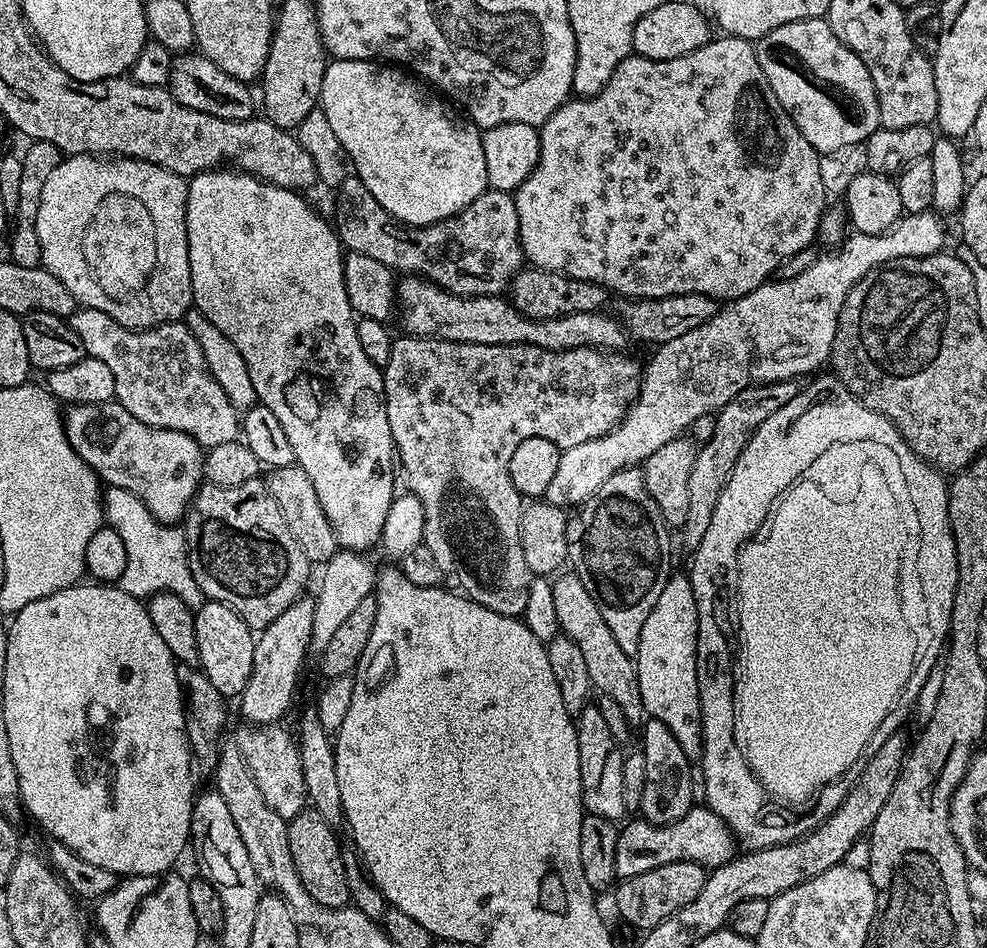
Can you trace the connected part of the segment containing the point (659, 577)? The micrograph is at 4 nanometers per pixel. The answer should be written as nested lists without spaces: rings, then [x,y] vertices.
[[[636,466],[618,470],[614,478],[606,478],[594,495],[568,516],[567,563],[571,571],[582,578],[582,586],[586,586],[590,598],[594,598],[594,606],[602,610],[602,618],[606,618],[610,634],[614,634],[618,646],[622,646],[630,657],[635,657],[638,638],[642,638],[642,626],[646,618],[650,618],[650,610],[654,610],[654,602],[658,602],[658,594],[662,594],[662,586],[666,586],[673,571],[672,544],[668,541],[668,535],[670,529],[664,523],[664,516],[646,490],[643,471]]]

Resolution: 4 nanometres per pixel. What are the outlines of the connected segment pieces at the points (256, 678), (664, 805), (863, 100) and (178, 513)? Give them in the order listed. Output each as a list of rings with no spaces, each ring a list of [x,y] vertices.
[[[302,594],[270,626],[259,629],[258,639],[254,646],[254,666],[250,670],[250,682],[246,682],[246,690],[238,698],[240,712],[247,723],[252,726],[263,726],[283,721],[288,707],[292,704],[292,694],[296,690],[296,682],[304,659],[310,656],[312,631],[314,630],[315,599],[311,595]]]
[[[648,718],[642,725],[644,733],[640,736],[638,750],[646,758],[646,782],[638,809],[643,819],[651,824],[673,824],[694,807],[692,787],[690,786],[690,757],[678,746],[678,738],[670,734],[670,726]]]
[[[827,19],[799,20],[786,22],[786,26],[778,26],[778,30],[770,30],[761,40],[755,41],[758,66],[762,66],[762,74],[766,74],[766,82],[770,82],[770,90],[774,90],[774,98],[782,102],[782,110],[790,114],[794,126],[823,154],[830,150],[839,150],[842,146],[863,144],[880,127],[878,114],[878,98],[874,90],[874,82],[870,82],[870,74],[848,47],[830,30]]]
[[[115,399],[105,404],[77,404],[67,409],[64,416],[64,433],[70,446],[86,462],[105,485],[122,487],[136,495],[145,504],[154,519],[167,525],[179,525],[183,521],[192,497],[202,483],[205,449],[190,434],[178,430],[162,430],[146,426],[130,414]]]

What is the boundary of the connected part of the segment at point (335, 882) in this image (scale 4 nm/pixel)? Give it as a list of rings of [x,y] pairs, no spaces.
[[[305,810],[288,821],[288,841],[290,858],[294,858],[294,870],[306,886],[306,894],[327,908],[343,908],[349,903],[346,870],[340,853],[341,837],[337,829],[331,828],[322,815],[313,810]]]

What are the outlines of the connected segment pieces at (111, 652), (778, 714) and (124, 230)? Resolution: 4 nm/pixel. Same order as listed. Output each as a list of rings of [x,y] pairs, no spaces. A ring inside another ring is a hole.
[[[77,582],[71,588],[63,588],[38,602],[30,602],[22,611],[11,617],[6,646],[6,670],[4,680],[4,712],[6,738],[10,746],[10,758],[14,758],[14,770],[18,770],[20,798],[26,812],[29,812],[49,833],[51,839],[62,842],[78,858],[102,866],[102,870],[115,872],[117,877],[158,876],[168,868],[189,847],[192,834],[192,772],[194,761],[192,749],[188,746],[184,702],[176,673],[178,661],[172,657],[166,642],[154,630],[147,607],[139,599],[124,593],[118,586],[99,582]]]
[[[827,374],[827,375],[828,375],[828,376],[820,376],[820,375],[817,375],[817,376],[816,376],[816,377],[815,377],[815,379],[816,379],[816,378],[817,378],[817,380],[816,380],[816,381],[814,381],[814,382],[813,382],[813,383],[812,383],[812,382],[811,382],[811,383],[809,383],[809,384],[808,384],[808,385],[807,385],[807,386],[806,386],[806,394],[801,394],[801,392],[800,392],[800,393],[798,393],[798,394],[797,394],[797,396],[795,396],[795,397],[794,397],[794,402],[798,402],[798,414],[800,414],[800,422],[798,422],[798,424],[800,424],[800,432],[802,432],[802,442],[798,442],[798,444],[802,444],[802,446],[794,446],[794,448],[792,448],[792,444],[796,444],[796,442],[788,442],[788,440],[780,440],[780,410],[774,410],[774,414],[770,414],[770,418],[766,418],[766,422],[762,422],[762,426],[758,426],[758,430],[754,430],[754,434],[753,434],[753,435],[752,435],[752,437],[751,437],[751,438],[750,438],[750,442],[746,442],[746,446],[745,446],[745,447],[744,447],[744,449],[743,449],[743,450],[742,450],[742,454],[738,454],[738,462],[734,462],[734,470],[730,470],[730,478],[729,478],[729,479],[728,479],[728,481],[727,481],[727,482],[726,482],[726,486],[722,486],[722,494],[721,494],[721,495],[720,495],[720,497],[718,497],[718,506],[714,506],[714,518],[710,518],[710,527],[709,527],[709,528],[707,528],[707,529],[706,529],[706,535],[705,535],[705,536],[704,536],[704,537],[702,537],[702,542],[701,542],[701,543],[700,543],[700,545],[698,545],[698,546],[697,546],[697,548],[696,548],[696,549],[694,549],[694,551],[693,551],[693,552],[692,552],[692,553],[691,553],[691,556],[692,556],[692,572],[691,572],[691,571],[690,571],[690,579],[691,579],[691,581],[692,581],[692,589],[693,589],[693,590],[694,590],[694,598],[695,598],[695,599],[696,599],[696,605],[697,605],[697,606],[698,606],[698,638],[697,638],[697,639],[696,639],[696,669],[697,669],[697,670],[698,670],[698,694],[699,694],[699,695],[700,695],[700,717],[701,717],[701,718],[702,718],[702,730],[703,730],[703,731],[704,731],[704,751],[703,751],[703,753],[702,753],[702,763],[703,763],[703,765],[704,765],[704,777],[705,777],[705,778],[706,778],[706,804],[707,804],[707,807],[709,807],[709,808],[711,808],[711,809],[712,809],[712,812],[713,812],[713,813],[714,813],[714,814],[718,814],[718,815],[719,815],[719,816],[720,816],[720,817],[722,817],[722,819],[724,819],[724,821],[725,821],[725,822],[726,822],[726,826],[727,826],[727,827],[728,827],[728,829],[729,829],[729,830],[731,830],[731,831],[732,831],[732,835],[733,835],[733,836],[735,836],[735,837],[736,837],[736,839],[737,839],[737,841],[739,841],[739,843],[740,843],[740,844],[741,844],[741,845],[744,845],[744,846],[747,846],[747,847],[748,847],[748,848],[749,848],[749,849],[753,849],[753,848],[758,848],[758,847],[761,847],[761,845],[764,845],[764,846],[767,846],[767,845],[769,845],[769,844],[787,844],[787,843],[789,843],[789,840],[790,840],[790,835],[789,835],[789,836],[788,836],[788,832],[787,832],[787,830],[786,830],[786,829],[784,829],[784,828],[780,828],[780,829],[778,829],[778,830],[777,830],[777,832],[768,832],[768,824],[767,824],[767,822],[766,822],[766,821],[764,821],[764,820],[763,820],[763,818],[762,818],[762,817],[760,817],[760,811],[762,811],[762,810],[763,810],[763,808],[764,808],[764,788],[765,788],[765,790],[766,790],[766,791],[768,791],[768,792],[769,792],[769,794],[770,794],[770,795],[772,795],[772,796],[777,796],[777,798],[778,798],[778,799],[780,799],[780,800],[789,800],[789,802],[790,802],[790,803],[792,803],[792,804],[800,804],[800,803],[802,803],[802,802],[803,802],[803,800],[808,800],[808,799],[810,799],[810,798],[811,798],[811,796],[812,796],[812,795],[814,795],[814,794],[815,794],[815,792],[816,792],[816,791],[818,791],[818,790],[819,790],[819,788],[824,788],[824,787],[825,787],[825,788],[824,788],[824,789],[822,789],[822,790],[821,790],[821,792],[820,792],[820,793],[818,793],[818,794],[817,794],[817,796],[816,796],[816,805],[814,805],[814,806],[813,806],[813,808],[812,808],[812,816],[813,816],[813,817],[812,817],[812,816],[808,816],[808,817],[806,817],[806,818],[805,818],[805,820],[804,820],[804,824],[805,824],[805,825],[804,825],[804,826],[803,826],[803,827],[804,827],[804,828],[805,828],[805,829],[808,829],[808,830],[811,830],[811,829],[813,829],[813,828],[815,828],[815,827],[816,827],[816,825],[817,825],[817,823],[818,823],[818,822],[819,822],[819,821],[821,821],[821,820],[824,820],[824,819],[826,819],[826,818],[827,818],[827,817],[828,817],[828,816],[829,816],[829,815],[830,815],[830,814],[834,814],[834,810],[838,810],[838,806],[842,806],[842,798],[846,798],[846,794],[847,794],[847,793],[848,793],[848,785],[849,785],[849,781],[848,781],[848,780],[847,780],[847,779],[845,779],[845,780],[836,780],[836,779],[838,779],[838,778],[839,778],[839,776],[840,776],[840,775],[842,775],[842,774],[843,774],[843,772],[848,772],[848,771],[849,771],[849,772],[848,772],[848,773],[851,773],[851,772],[852,772],[852,771],[853,771],[853,769],[855,769],[855,768],[856,768],[856,767],[857,767],[857,764],[858,764],[858,761],[859,761],[859,760],[860,760],[860,759],[861,759],[861,757],[863,757],[863,756],[865,756],[865,757],[869,757],[869,756],[872,756],[872,755],[874,755],[874,753],[876,753],[876,751],[877,751],[877,750],[878,750],[878,749],[879,749],[879,748],[881,748],[881,747],[882,747],[882,742],[886,742],[886,738],[890,738],[890,734],[894,734],[894,733],[895,733],[895,732],[899,732],[899,731],[901,731],[901,729],[903,729],[903,728],[904,728],[904,727],[905,727],[905,725],[904,725],[904,723],[906,723],[906,722],[907,722],[907,720],[908,720],[908,722],[909,722],[909,720],[910,720],[910,717],[911,717],[911,716],[912,716],[912,715],[913,715],[913,708],[914,708],[914,706],[915,706],[915,702],[916,702],[916,699],[917,699],[917,698],[918,698],[918,694],[919,694],[919,693],[921,693],[921,691],[922,691],[922,686],[923,686],[923,685],[925,685],[925,681],[926,681],[926,676],[927,676],[927,675],[928,675],[928,674],[929,674],[929,673],[930,673],[930,670],[931,670],[931,669],[933,669],[933,667],[934,667],[934,662],[935,662],[935,661],[936,661],[936,660],[937,660],[937,659],[939,659],[939,657],[940,657],[940,656],[941,656],[941,655],[942,655],[942,653],[943,653],[943,650],[944,650],[944,649],[945,649],[945,646],[946,646],[946,641],[947,641],[947,638],[948,638],[948,627],[949,627],[949,626],[950,626],[950,609],[951,609],[951,608],[953,608],[953,607],[954,607],[954,590],[955,590],[955,588],[957,588],[957,587],[958,587],[958,550],[954,550],[954,530],[950,530],[950,514],[949,514],[949,513],[948,513],[948,486],[949,486],[949,481],[948,481],[948,480],[947,480],[947,479],[946,479],[946,476],[945,476],[945,473],[943,473],[943,472],[939,472],[939,471],[938,471],[938,470],[937,470],[937,469],[936,469],[936,468],[932,468],[932,467],[931,467],[931,466],[930,466],[930,465],[929,465],[929,464],[927,464],[927,463],[926,463],[926,461],[924,461],[924,460],[923,460],[923,459],[922,459],[922,458],[918,458],[918,454],[914,454],[914,453],[913,453],[913,452],[912,452],[912,451],[911,451],[911,450],[910,450],[910,446],[909,446],[909,445],[908,445],[908,443],[907,443],[907,442],[905,442],[905,440],[904,440],[904,439],[903,439],[903,438],[902,438],[902,437],[901,437],[901,436],[900,436],[900,435],[899,435],[899,434],[898,434],[898,430],[897,430],[897,429],[896,429],[896,428],[895,428],[895,426],[894,426],[894,425],[893,425],[893,424],[892,424],[892,423],[891,423],[891,422],[890,422],[890,421],[888,421],[888,420],[887,420],[887,418],[886,418],[886,417],[885,417],[885,416],[880,416],[880,415],[879,415],[879,414],[878,414],[878,413],[876,413],[876,412],[875,412],[875,411],[874,411],[874,410],[870,410],[870,409],[869,409],[869,408],[867,408],[867,407],[866,407],[866,406],[865,406],[865,404],[861,404],[861,403],[860,403],[860,400],[859,400],[859,399],[857,399],[857,397],[856,397],[856,396],[855,396],[855,395],[854,395],[854,394],[850,394],[850,393],[849,393],[849,392],[848,392],[848,391],[847,391],[847,390],[846,390],[846,386],[845,386],[845,385],[844,385],[844,384],[843,384],[843,383],[842,383],[842,382],[841,382],[841,381],[840,381],[840,380],[838,380],[838,379],[836,379],[836,377],[835,377],[835,375],[832,375],[832,374]],[[792,452],[796,452],[796,454],[798,454],[798,464],[788,464],[788,460],[792,460],[792,456],[789,456],[789,454],[792,454]],[[787,488],[788,488],[788,493],[786,493],[786,494],[785,494],[785,496],[784,496],[784,497],[782,497],[782,498],[781,498],[781,500],[780,500],[780,501],[778,501],[778,502],[777,502],[777,504],[776,504],[776,509],[774,509],[774,510],[773,510],[773,512],[772,512],[772,513],[770,513],[770,514],[769,514],[769,516],[768,516],[768,511],[770,511],[770,510],[771,510],[771,508],[772,508],[772,503],[774,503],[774,502],[775,502],[775,500],[776,500],[776,499],[778,499],[778,498],[779,498],[779,496],[780,496],[780,495],[782,495],[782,494],[783,494],[783,492],[784,492],[784,491],[786,491],[786,490],[787,490]],[[739,630],[740,630],[740,681],[738,681],[738,682],[737,682],[737,684],[736,684],[736,633],[738,633],[738,632],[739,632]]]
[[[95,154],[82,156],[69,155],[61,159],[54,170],[50,170],[50,178],[46,178],[46,186],[42,186],[42,198],[36,215],[36,233],[40,247],[40,263],[74,294],[77,305],[102,310],[102,314],[110,314],[114,322],[127,328],[147,330],[159,328],[162,324],[180,322],[187,317],[192,302],[192,283],[190,282],[190,254],[186,238],[186,202],[188,201],[188,180],[174,174],[157,164],[145,160],[129,160],[127,158],[101,158]]]

